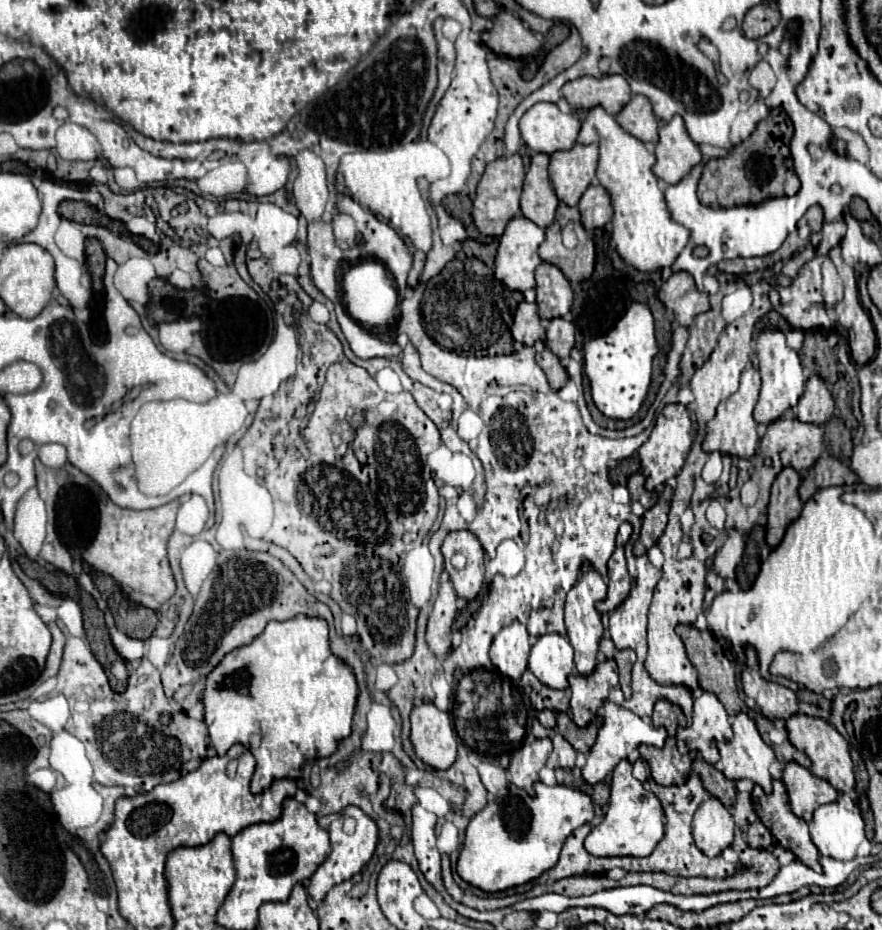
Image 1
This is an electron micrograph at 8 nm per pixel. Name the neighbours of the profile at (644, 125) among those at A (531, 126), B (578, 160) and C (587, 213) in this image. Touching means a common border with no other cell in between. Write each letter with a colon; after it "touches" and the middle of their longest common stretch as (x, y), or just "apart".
A: apart
B: apart
C: apart

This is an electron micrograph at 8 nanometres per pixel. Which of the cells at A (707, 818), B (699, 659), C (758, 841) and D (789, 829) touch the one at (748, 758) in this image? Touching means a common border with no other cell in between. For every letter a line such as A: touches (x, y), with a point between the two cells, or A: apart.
A: apart
B: touches (755, 726)
C: apart
D: touches (763, 789)

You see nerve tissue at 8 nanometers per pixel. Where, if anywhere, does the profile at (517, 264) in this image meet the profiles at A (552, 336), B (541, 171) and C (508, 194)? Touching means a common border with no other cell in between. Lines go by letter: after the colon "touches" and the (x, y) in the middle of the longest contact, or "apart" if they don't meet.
A: apart
B: touches (532, 221)
C: touches (506, 224)

